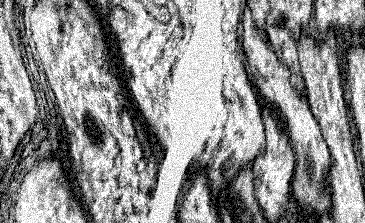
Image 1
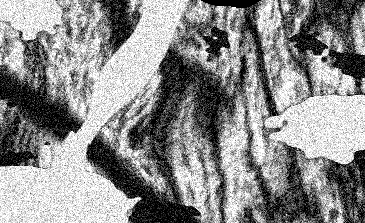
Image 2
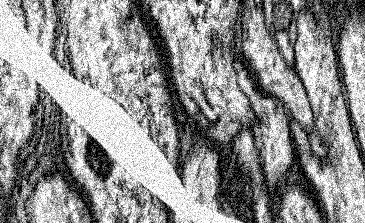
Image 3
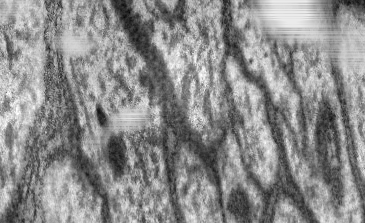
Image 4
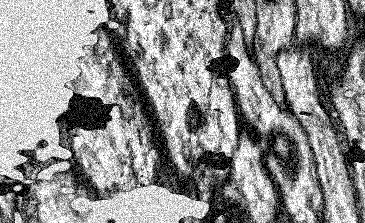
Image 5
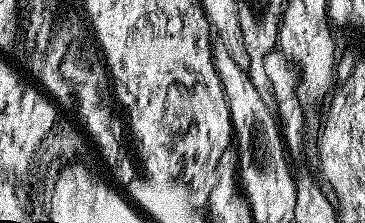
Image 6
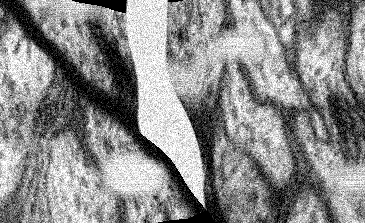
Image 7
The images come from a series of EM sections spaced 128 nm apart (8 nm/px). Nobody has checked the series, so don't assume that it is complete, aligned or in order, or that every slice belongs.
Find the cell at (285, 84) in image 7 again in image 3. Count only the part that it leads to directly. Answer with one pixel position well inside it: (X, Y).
(274, 77)

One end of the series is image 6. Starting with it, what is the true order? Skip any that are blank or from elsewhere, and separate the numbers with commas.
6, 5, 1, 3, 4, 7, 2

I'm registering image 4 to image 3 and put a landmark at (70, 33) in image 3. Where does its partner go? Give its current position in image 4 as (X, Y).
(58, 51)

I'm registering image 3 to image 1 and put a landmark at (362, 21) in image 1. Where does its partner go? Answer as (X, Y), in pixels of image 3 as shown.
(350, 13)

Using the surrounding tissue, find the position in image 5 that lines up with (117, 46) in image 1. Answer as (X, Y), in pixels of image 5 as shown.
(135, 51)

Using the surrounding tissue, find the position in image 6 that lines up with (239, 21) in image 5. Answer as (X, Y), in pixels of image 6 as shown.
(226, 29)

